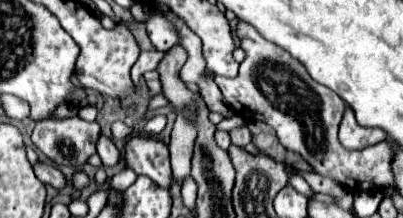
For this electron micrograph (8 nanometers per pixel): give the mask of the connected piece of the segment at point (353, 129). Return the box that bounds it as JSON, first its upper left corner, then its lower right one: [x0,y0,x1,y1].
[338,107,386,149]

